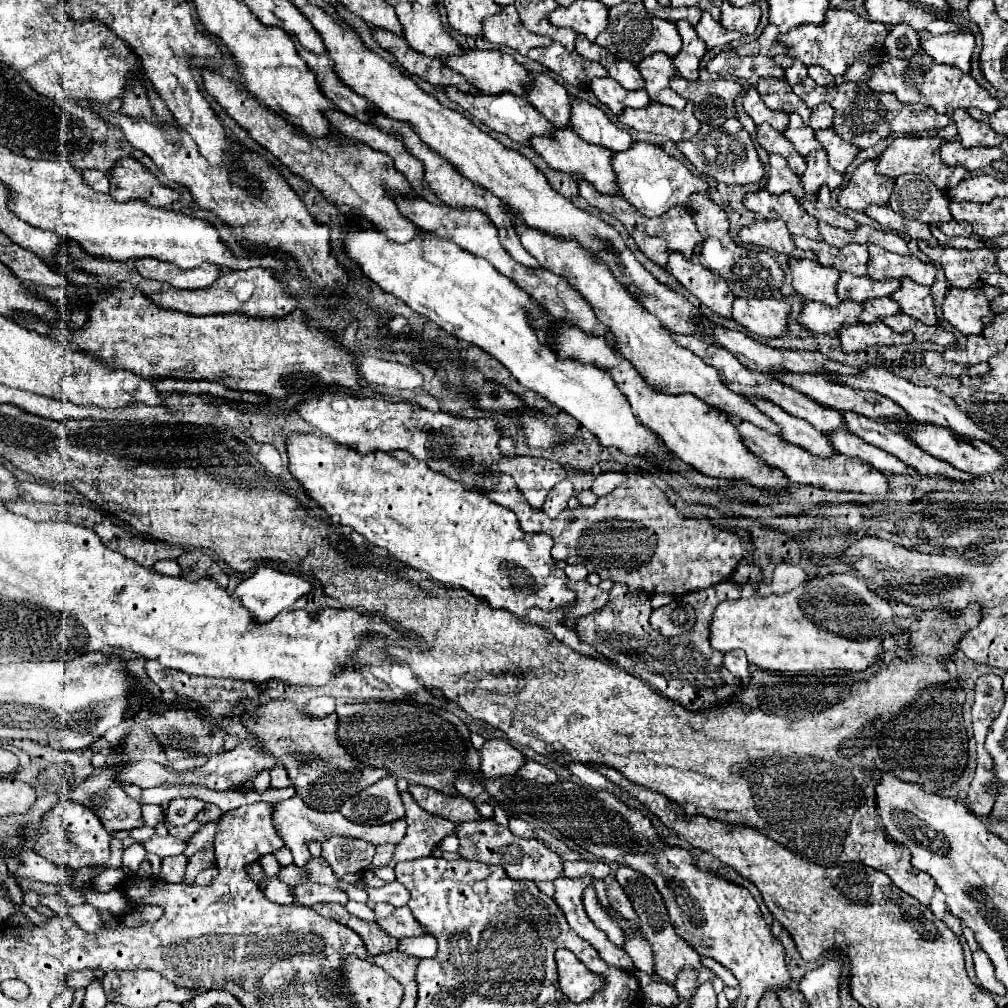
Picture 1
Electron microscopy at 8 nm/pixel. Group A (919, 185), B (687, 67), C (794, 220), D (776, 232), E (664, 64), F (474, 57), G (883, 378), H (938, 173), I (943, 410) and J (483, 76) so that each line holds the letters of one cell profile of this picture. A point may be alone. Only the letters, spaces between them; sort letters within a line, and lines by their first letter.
A
B
C
D
E
F J
G I
H

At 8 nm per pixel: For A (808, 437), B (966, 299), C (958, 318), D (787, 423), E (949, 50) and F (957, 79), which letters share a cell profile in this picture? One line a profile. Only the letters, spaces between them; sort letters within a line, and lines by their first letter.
A D
B C
E
F

